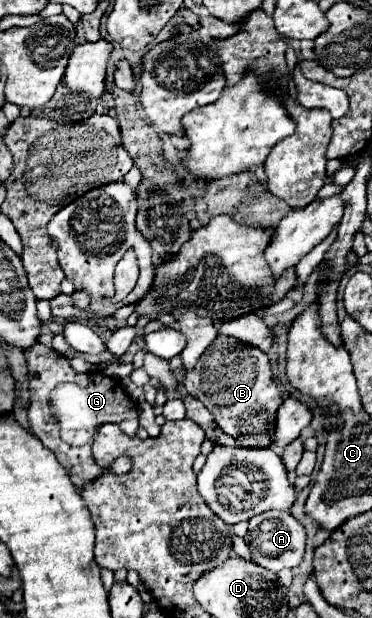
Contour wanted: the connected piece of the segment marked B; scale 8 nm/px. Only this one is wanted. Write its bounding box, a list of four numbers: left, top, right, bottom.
[182,335,282,447]

